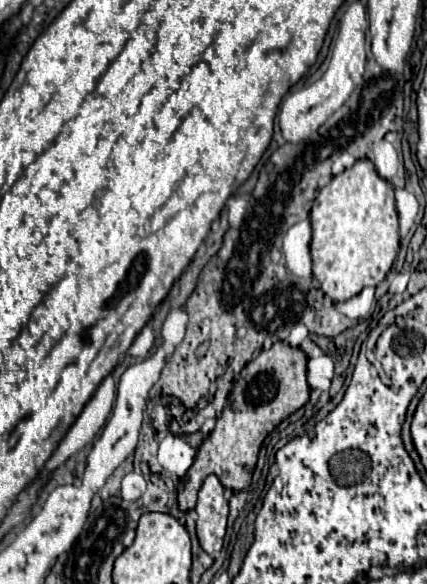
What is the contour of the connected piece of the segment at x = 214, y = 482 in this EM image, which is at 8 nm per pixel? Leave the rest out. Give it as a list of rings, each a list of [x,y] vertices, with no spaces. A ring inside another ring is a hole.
[[[215,474],[207,476],[199,490],[199,498],[195,506],[197,512],[195,528],[197,528],[199,544],[207,554],[215,554],[223,548],[227,516],[229,516],[229,504],[223,492],[225,490]]]

